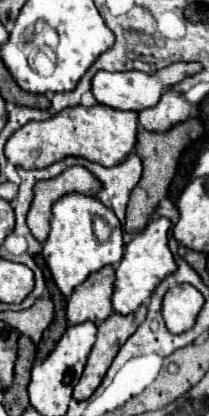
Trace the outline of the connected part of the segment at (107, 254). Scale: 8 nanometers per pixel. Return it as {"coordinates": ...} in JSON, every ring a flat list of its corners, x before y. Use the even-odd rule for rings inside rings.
{"coordinates":[[71,193,61,197,53,205,51,233,43,243,43,257,53,273,59,291,69,297,79,285,83,285,91,273,105,265,117,265,123,259,123,229,111,209,107,209,97,197]]}

